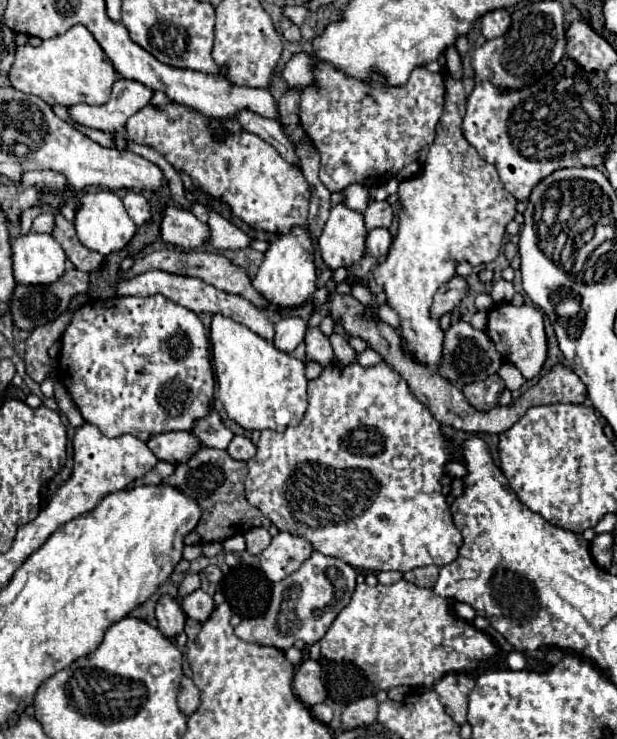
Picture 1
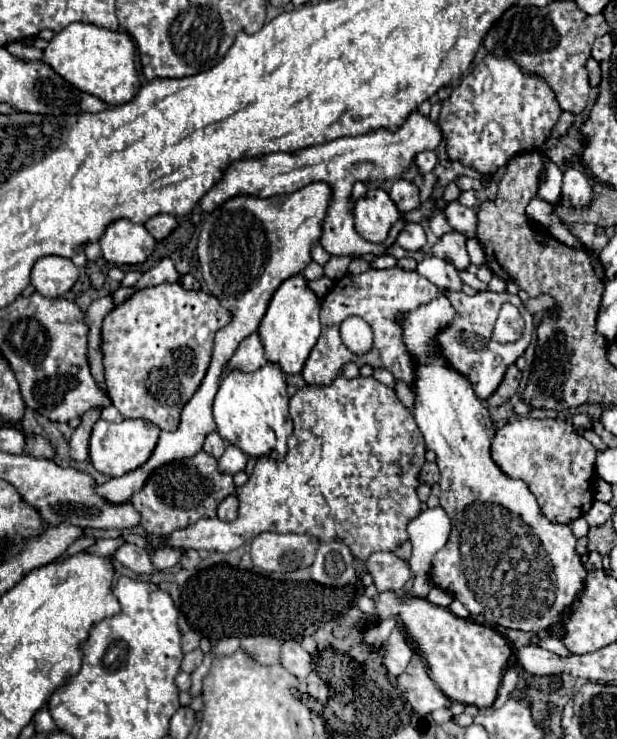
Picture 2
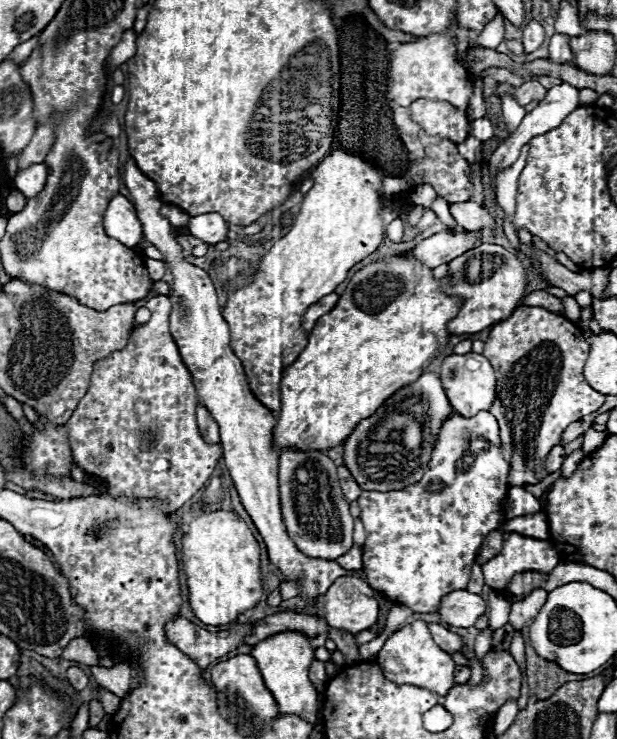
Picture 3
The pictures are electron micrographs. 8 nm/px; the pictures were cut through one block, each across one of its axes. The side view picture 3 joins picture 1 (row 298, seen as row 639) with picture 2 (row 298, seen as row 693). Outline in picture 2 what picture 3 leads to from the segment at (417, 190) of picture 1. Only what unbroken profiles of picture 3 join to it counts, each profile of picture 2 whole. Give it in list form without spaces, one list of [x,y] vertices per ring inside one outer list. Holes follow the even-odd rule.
[[[440,294],[428,304],[422,304],[416,310],[398,316],[402,328],[402,340],[416,364],[414,418],[426,440],[426,448],[436,454],[436,464],[440,468],[440,490],[442,490],[440,506],[452,520],[450,538],[446,546],[436,552],[432,560],[430,580],[434,586],[448,590],[456,600],[460,600],[472,616],[482,616],[482,622],[540,634],[550,630],[564,618],[572,602],[584,590],[588,570],[584,568],[576,552],[576,536],[572,534],[570,526],[552,524],[540,512],[536,496],[528,490],[528,484],[524,480],[514,480],[506,476],[494,462],[490,454],[492,440],[496,436],[494,420],[484,402],[476,396],[472,382],[464,374],[454,370],[436,346],[436,336],[444,328],[448,328],[454,322],[454,318],[456,310],[452,308],[446,294]]]

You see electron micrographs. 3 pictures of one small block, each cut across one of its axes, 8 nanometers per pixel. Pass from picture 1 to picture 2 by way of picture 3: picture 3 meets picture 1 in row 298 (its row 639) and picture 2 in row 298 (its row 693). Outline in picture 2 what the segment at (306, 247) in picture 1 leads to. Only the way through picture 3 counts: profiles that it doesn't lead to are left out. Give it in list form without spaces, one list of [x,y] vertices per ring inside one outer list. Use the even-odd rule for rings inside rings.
[[[296,274],[280,284],[280,288],[274,292],[268,310],[260,322],[258,334],[262,338],[262,344],[266,348],[266,356],[270,362],[282,364],[282,370],[286,374],[298,374],[304,368],[306,358],[310,356],[312,348],[318,342],[318,336],[322,331],[320,320],[320,302],[316,294],[308,288],[302,274]]]

